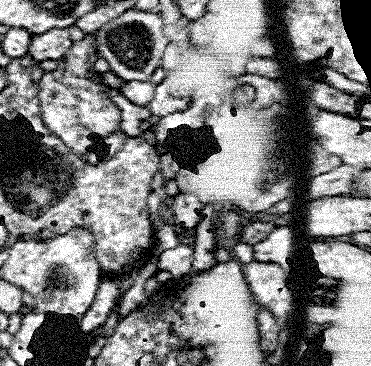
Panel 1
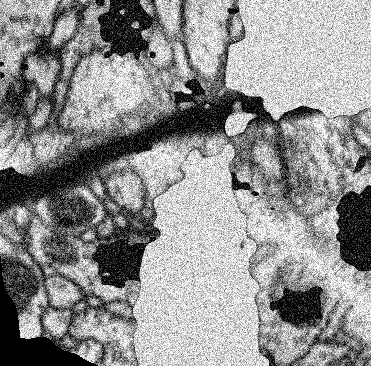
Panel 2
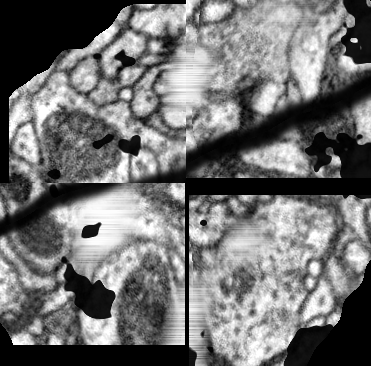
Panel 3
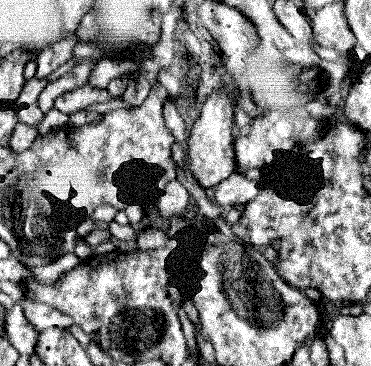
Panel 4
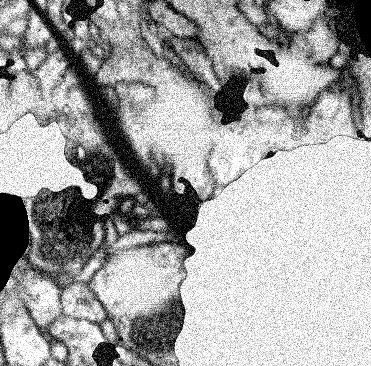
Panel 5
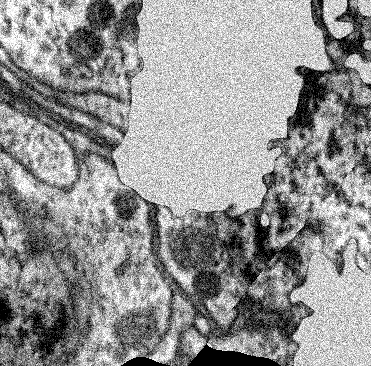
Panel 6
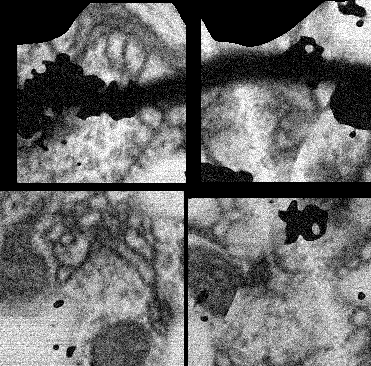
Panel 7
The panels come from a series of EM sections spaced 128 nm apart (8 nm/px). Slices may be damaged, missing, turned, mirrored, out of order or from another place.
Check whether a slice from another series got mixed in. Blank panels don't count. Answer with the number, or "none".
6

